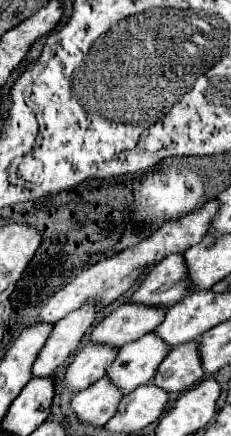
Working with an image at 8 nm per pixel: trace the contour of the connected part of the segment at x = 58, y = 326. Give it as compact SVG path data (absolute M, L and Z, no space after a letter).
M84 308L84 312L72 312L58 320L32 364L32 378L52 376L56 368L76 350L96 316L96 308Z

